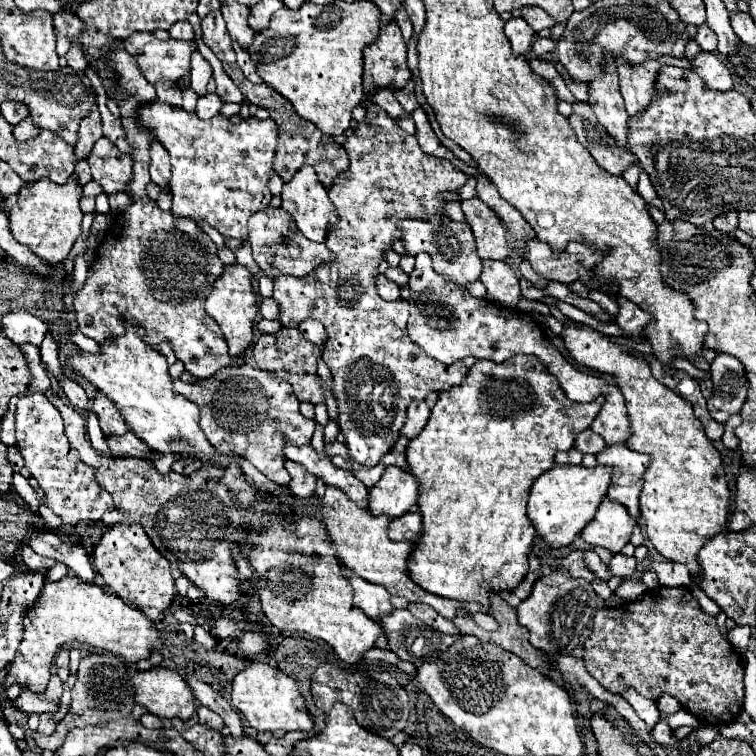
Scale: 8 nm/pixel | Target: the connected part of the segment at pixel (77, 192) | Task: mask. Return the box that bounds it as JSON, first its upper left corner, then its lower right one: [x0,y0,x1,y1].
[9,174,83,264]

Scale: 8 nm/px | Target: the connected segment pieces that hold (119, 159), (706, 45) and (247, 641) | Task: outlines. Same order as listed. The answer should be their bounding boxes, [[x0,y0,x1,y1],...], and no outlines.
[[89,138,133,195],[695,24,717,52],[239,632,267,656]]

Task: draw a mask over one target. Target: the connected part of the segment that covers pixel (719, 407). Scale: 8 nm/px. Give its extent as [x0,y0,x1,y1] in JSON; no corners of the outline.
[707,354,747,424]

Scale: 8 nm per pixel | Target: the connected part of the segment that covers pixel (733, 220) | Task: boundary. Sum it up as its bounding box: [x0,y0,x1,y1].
[713,212,739,232]

